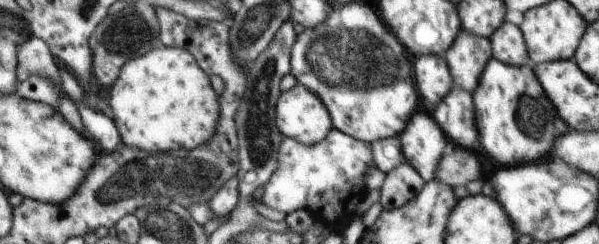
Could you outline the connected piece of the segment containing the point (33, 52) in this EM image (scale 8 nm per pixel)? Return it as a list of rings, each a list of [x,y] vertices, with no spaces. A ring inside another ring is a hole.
[[[31,35],[16,49],[16,59],[16,74],[19,81],[25,81],[28,75],[38,73],[44,79],[60,83],[60,71],[54,63],[54,55],[43,39]]]

